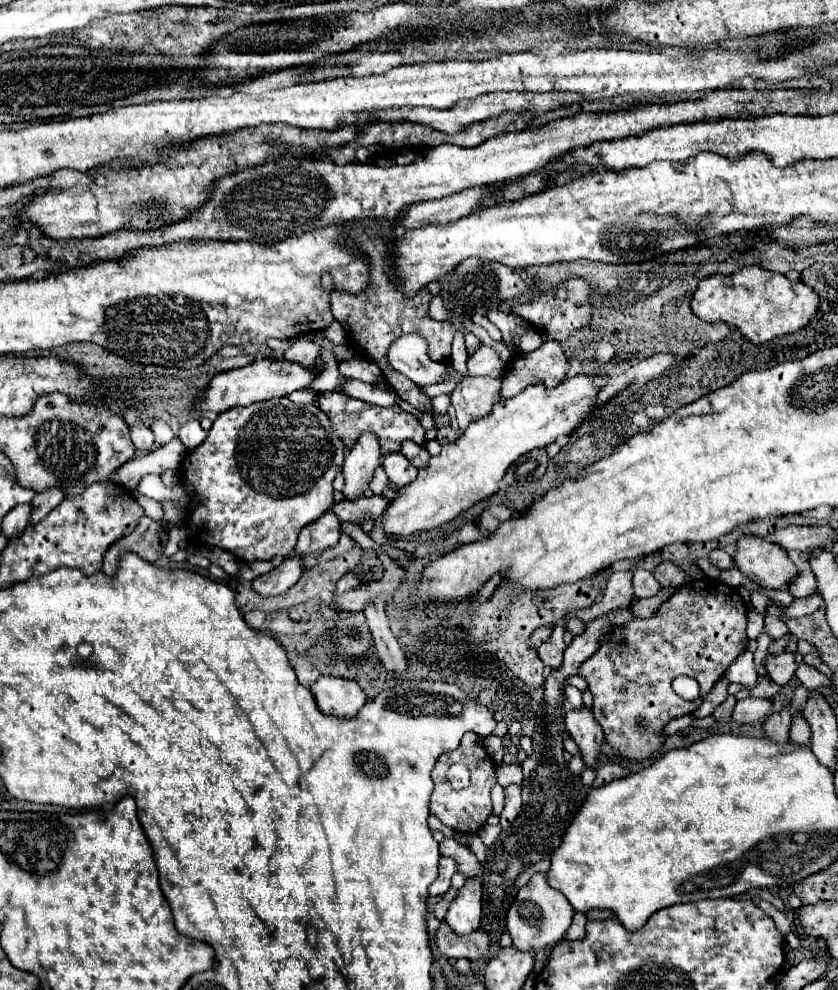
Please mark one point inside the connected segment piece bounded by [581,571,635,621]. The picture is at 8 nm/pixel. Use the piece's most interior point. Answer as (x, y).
(618, 593)

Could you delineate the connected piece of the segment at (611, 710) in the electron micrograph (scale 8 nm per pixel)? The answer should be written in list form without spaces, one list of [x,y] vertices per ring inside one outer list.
[[[699,579],[679,587],[649,619],[633,619],[611,631],[607,641],[581,663],[581,677],[593,693],[593,713],[605,731],[605,743],[621,757],[631,761],[651,759],[665,743],[665,725],[671,719],[691,715],[699,709],[703,699],[685,701],[673,689],[671,681],[679,675],[697,679],[703,697],[725,675],[729,665],[747,649],[747,607],[737,589],[719,579]]]

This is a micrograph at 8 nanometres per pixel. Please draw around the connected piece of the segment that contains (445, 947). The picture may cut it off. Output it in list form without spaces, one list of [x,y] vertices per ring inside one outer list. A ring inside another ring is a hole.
[[[441,925],[435,933],[435,945],[439,949],[439,953],[443,957],[467,957],[471,961],[479,959],[481,953],[485,949],[489,949],[489,935],[475,931],[471,933],[471,937],[455,937],[455,933],[451,933],[449,925]]]

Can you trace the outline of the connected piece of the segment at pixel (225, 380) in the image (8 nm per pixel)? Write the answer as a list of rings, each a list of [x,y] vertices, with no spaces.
[[[285,357],[257,359],[247,367],[231,369],[231,371],[215,375],[211,385],[203,393],[199,409],[223,413],[223,411],[227,411],[231,407],[237,407],[237,405],[251,405],[255,401],[265,401],[265,399],[273,399],[273,397],[285,397],[285,395],[289,395],[289,393],[293,393],[297,389],[309,387],[321,373],[323,373],[323,359],[321,357],[315,359],[313,367],[305,367],[301,363],[287,361]]]

